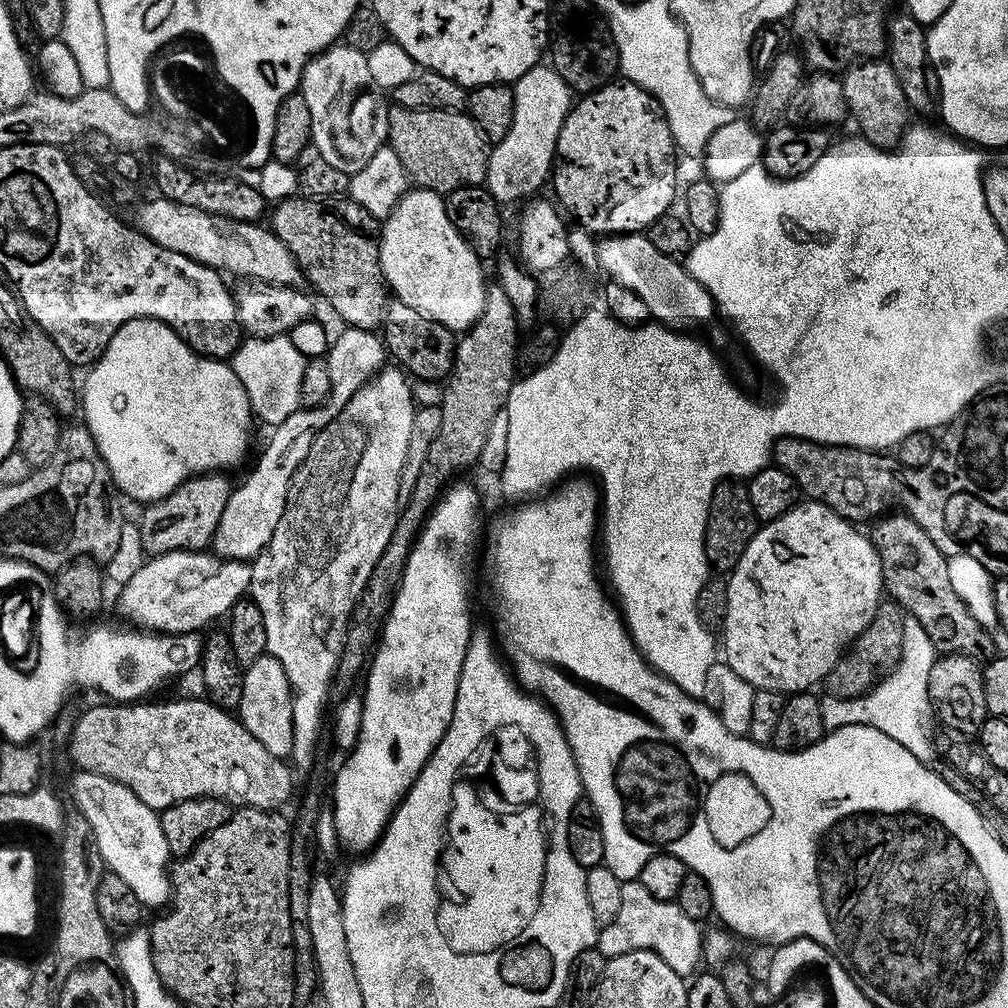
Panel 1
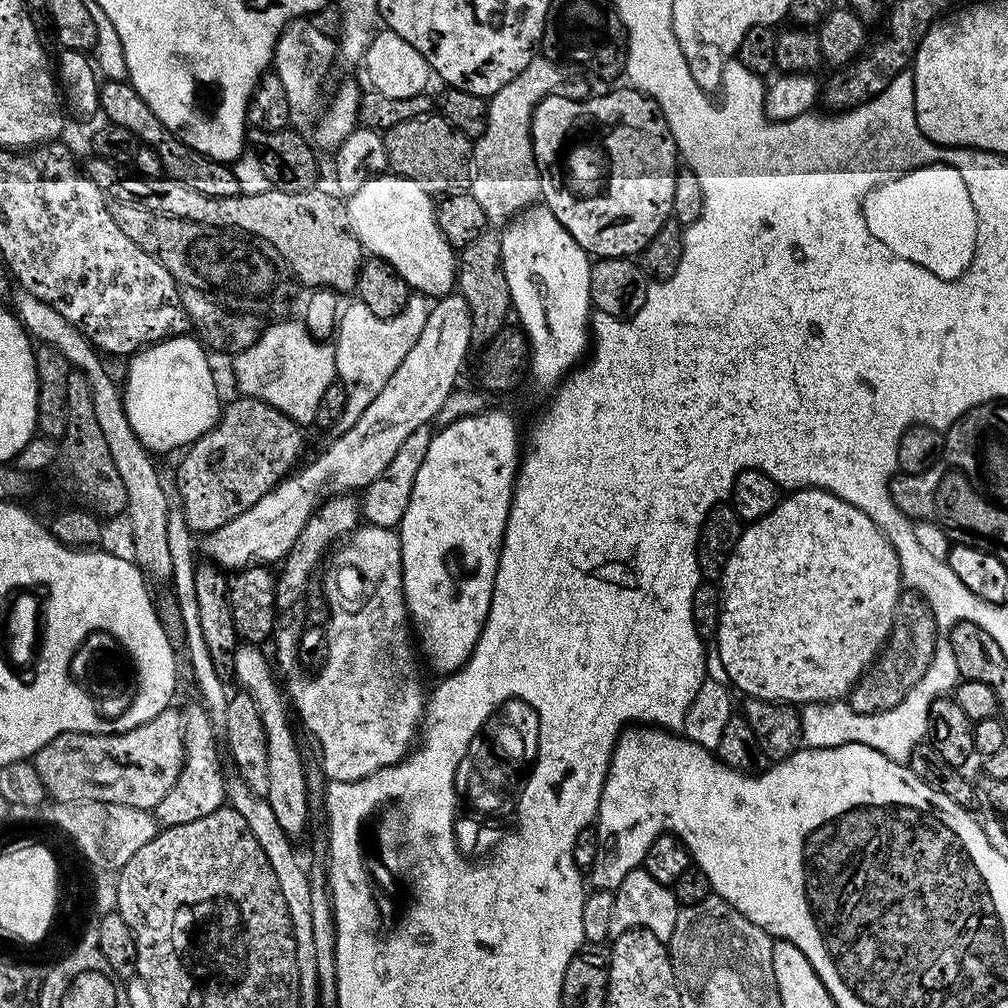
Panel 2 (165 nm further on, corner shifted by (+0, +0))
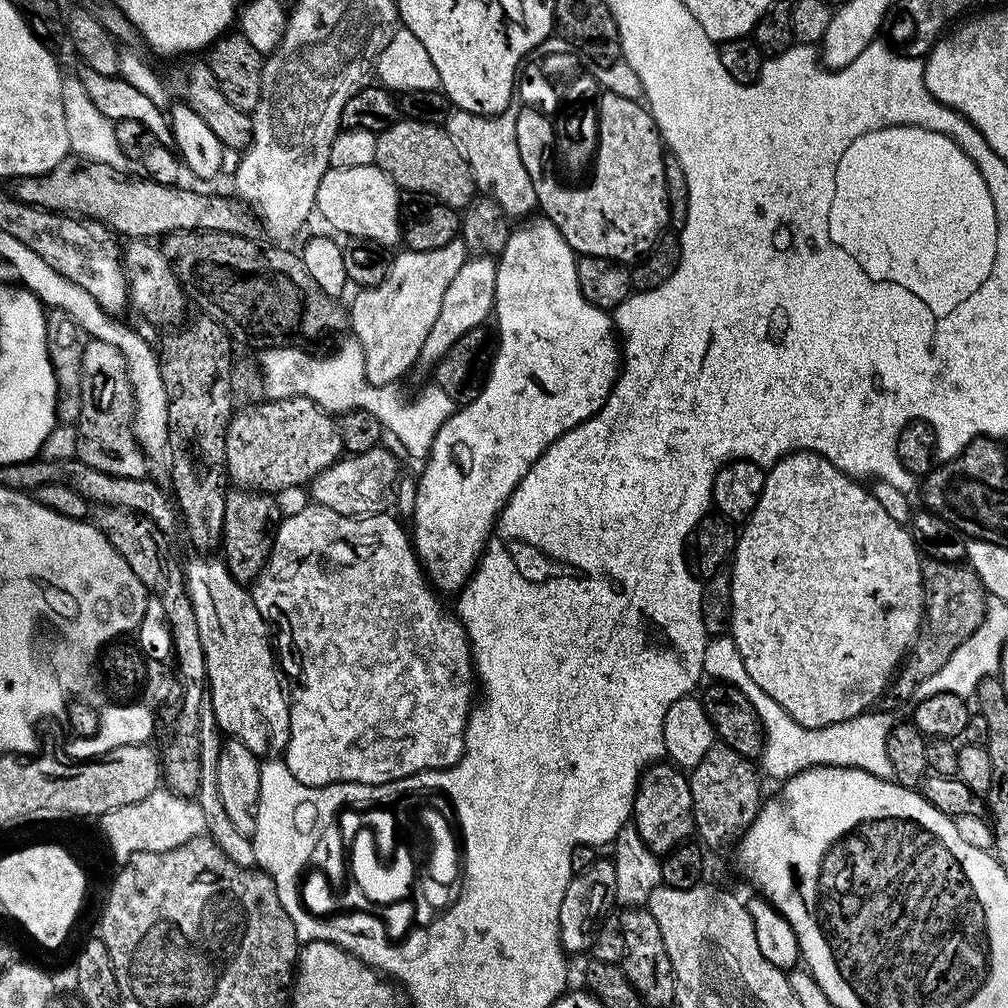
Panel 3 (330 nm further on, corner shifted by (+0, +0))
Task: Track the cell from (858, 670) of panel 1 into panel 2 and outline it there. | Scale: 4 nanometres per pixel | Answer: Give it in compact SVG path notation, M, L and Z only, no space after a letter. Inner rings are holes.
M915 589L901 591L887 642L868 671L859 677L849 692L849 707L856 713L870 714L898 706L905 694L926 674L926 669L933 660L937 639L936 620L923 597Z

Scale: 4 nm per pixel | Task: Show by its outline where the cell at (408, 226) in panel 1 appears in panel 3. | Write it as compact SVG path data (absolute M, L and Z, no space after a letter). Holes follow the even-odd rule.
M375 164L350 166L349 168L329 167L318 182L315 211L332 228L345 232L345 237L373 240L385 246L399 245L402 240L400 222L401 193L396 184Z

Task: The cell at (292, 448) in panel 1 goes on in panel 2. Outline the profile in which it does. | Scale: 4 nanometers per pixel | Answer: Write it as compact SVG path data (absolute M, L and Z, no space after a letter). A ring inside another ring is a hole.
M423 294L409 295L403 312L390 318L378 318L370 310L370 306L353 302L341 311L338 327L334 333L336 350L336 374L338 383L346 390L346 410L342 410L342 418L338 418L335 426L337 433L350 430L358 418L362 418L362 410L382 394L382 386L390 382L390 374L402 366L402 358L410 354L410 346L418 342L422 334L422 326L426 326L429 297Z

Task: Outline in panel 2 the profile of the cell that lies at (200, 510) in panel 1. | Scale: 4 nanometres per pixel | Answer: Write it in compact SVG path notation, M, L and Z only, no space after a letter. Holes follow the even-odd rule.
M243 394L237 395L237 400L232 400L223 405L220 420L214 427L206 434L202 434L194 441L193 444L188 445L184 456L180 460L180 465L176 468L176 492L180 495L178 506L184 511L186 518L186 526L193 532L193 534L207 534L218 530L222 526L226 526L226 522L230 522L230 518L238 518L238 514L242 514L242 510L250 510L250 506L254 506L254 502L258 502L258 498L262 498L272 488L275 488L285 476L289 475L297 467L296 459L300 456L300 451L304 448L304 432L305 429L299 424L290 419L286 414L282 414L274 406L270 406L261 400L255 400L253 396L245 396Z

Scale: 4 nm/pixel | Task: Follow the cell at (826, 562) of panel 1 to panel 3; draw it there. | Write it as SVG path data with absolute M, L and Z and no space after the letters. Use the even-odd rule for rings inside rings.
M789 452L788 455L781 456L779 462L767 469L764 485L762 486L762 498L758 498L758 506L754 506L754 510L750 513L747 520L743 521L742 527L738 532L736 550L730 557L730 575L732 577L732 623L730 625L730 635L736 643L738 654L742 654L742 666L746 666L746 674L750 674L750 678L754 678L754 682L758 682L758 686L762 686L762 690L766 690L766 694L770 694L770 698L774 698L774 702L778 702L778 706L782 706L782 710L786 710L786 714L790 714L790 718L794 718L794 722L798 722L807 728L821 728L822 726L830 726L834 722L846 722L850 718L860 716L864 712L869 711L875 705L872 703L883 692L885 694L889 691L893 677L896 676L905 657L908 656L910 649L916 642L924 620L925 594L922 570L920 569L922 561L921 549L918 547L917 541L912 539L911 531L905 525L894 522L894 518L890 518L890 514L886 514L886 510L882 510L882 505L878 503L878 498L874 498L871 491L867 487L863 488L860 484L863 483L857 482L842 470L838 470L829 460L816 452Z

